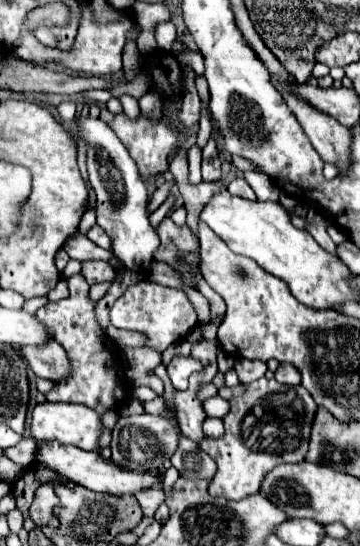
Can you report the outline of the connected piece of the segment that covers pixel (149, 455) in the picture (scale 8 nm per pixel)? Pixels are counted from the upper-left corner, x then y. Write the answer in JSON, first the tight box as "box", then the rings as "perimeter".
{"box":[111,381,179,471],"perimeter":[[[165,381],[165,405],[167,413],[165,415],[131,415],[131,417],[121,417],[113,429],[113,441],[111,441],[111,459],[119,463],[121,467],[129,467],[131,471],[153,471],[163,465],[165,457],[171,457],[177,449],[179,443],[179,425],[177,425],[177,415],[175,415],[175,403],[173,403],[173,385]]]}

